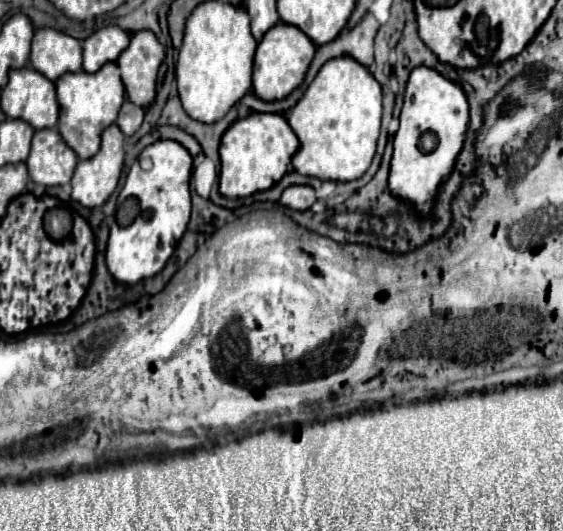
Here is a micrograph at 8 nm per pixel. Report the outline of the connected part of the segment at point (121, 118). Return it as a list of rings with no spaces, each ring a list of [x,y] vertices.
[[[124,101],[122,109],[120,109],[120,115],[116,119],[116,125],[120,127],[120,131],[126,137],[130,137],[130,135],[134,135],[140,129],[142,119],[144,119],[144,107],[134,105],[132,101]]]

